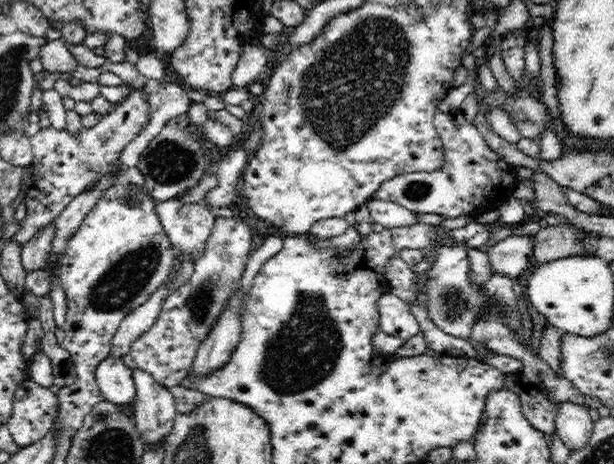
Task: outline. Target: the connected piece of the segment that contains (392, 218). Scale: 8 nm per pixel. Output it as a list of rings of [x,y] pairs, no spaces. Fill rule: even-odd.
[[[371,198],[366,202],[372,216],[372,222],[382,224],[386,229],[411,226],[412,224],[426,224],[440,226],[448,219],[444,214],[427,214],[413,212],[401,204]]]

